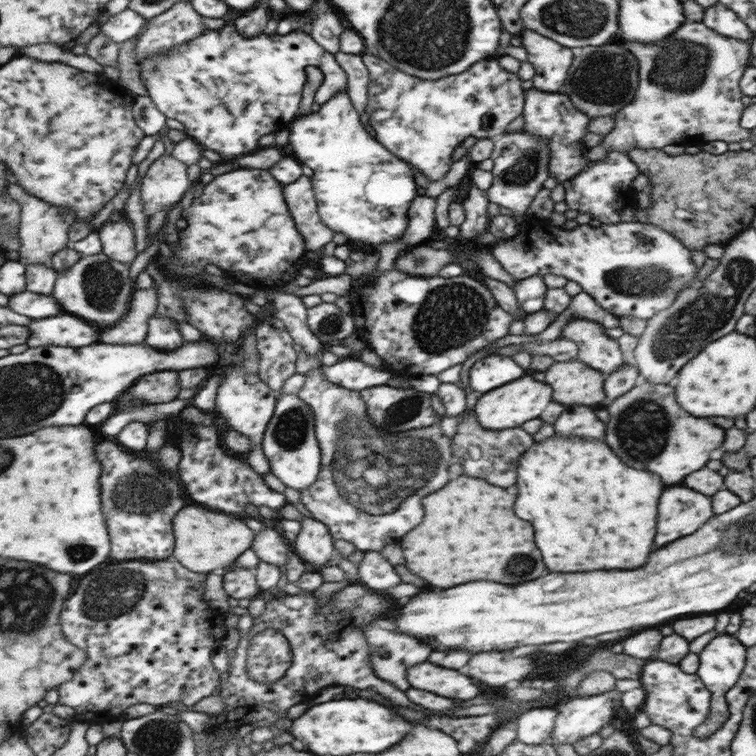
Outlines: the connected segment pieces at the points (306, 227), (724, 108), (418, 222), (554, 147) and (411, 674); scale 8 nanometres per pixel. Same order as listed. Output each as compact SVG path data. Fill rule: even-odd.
M301 175L285 186L287 186L286 203L290 207L294 226L302 235L303 242L307 244L307 250L319 255L323 246L331 240L333 232L327 226L323 226L325 223L318 216L313 181L311 178Z
M687 20L676 32L679 34L653 44L618 41L639 62L639 82L633 100L612 115L613 128L599 143L608 153L661 149L668 144L702 147L711 140L751 140L750 129L739 126L743 110L739 85L749 64L750 44L717 34L703 22Z
M417 196L411 202L411 206L409 206L411 230L407 230L407 234L403 234L403 240L407 244L415 244L431 234L431 230L435 228L433 208L435 208L435 202L433 202L433 198L427 198L427 196Z
M532 86L523 91L523 98L526 98L523 102L523 118L518 125L527 134L537 136L546 143L549 157L548 176L555 178L558 183L574 178L589 164L584 156L588 148L581 137L587 132L587 122L590 122L590 117L576 108L564 92L561 94L555 91L542 91Z
M421 662L419 666L409 668L407 682L413 688L427 690L437 696L455 698L455 700L469 700L469 698L483 694L483 690L471 678L467 678L455 670L433 666L429 662Z

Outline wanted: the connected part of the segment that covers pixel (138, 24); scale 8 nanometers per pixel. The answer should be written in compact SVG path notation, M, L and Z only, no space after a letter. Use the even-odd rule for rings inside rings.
M127 8L121 13L109 17L101 26L101 31L113 42L125 42L135 38L148 24L147 19L141 14Z

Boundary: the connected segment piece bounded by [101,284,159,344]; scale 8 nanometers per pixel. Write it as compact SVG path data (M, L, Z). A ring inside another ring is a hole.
M156 284L147 290L137 288L131 303L131 312L127 312L111 330L105 330L101 334L101 342L145 342L151 317L159 308L157 288Z

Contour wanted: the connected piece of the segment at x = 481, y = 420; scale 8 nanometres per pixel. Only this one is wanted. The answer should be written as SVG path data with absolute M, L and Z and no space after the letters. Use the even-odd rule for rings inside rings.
M527 376L519 378L519 382L511 382L511 386L499 386L477 398L473 414L479 426L485 430L505 430L521 426L531 418L537 418L549 404L549 400L551 400L551 388Z

